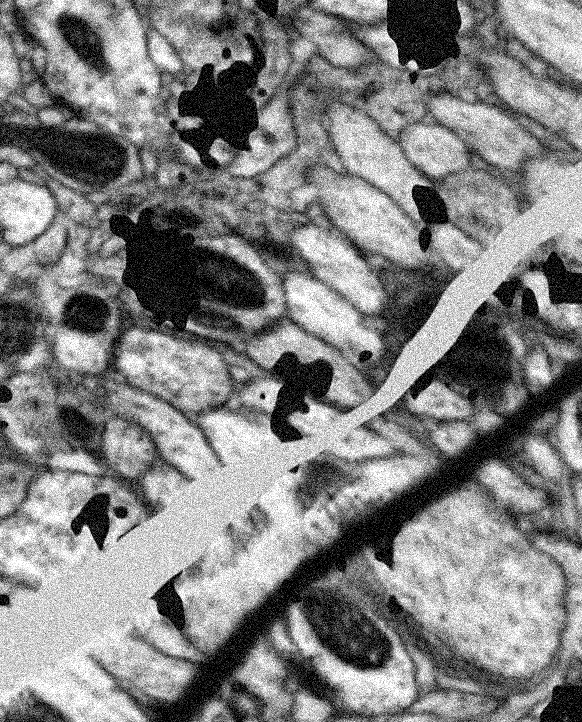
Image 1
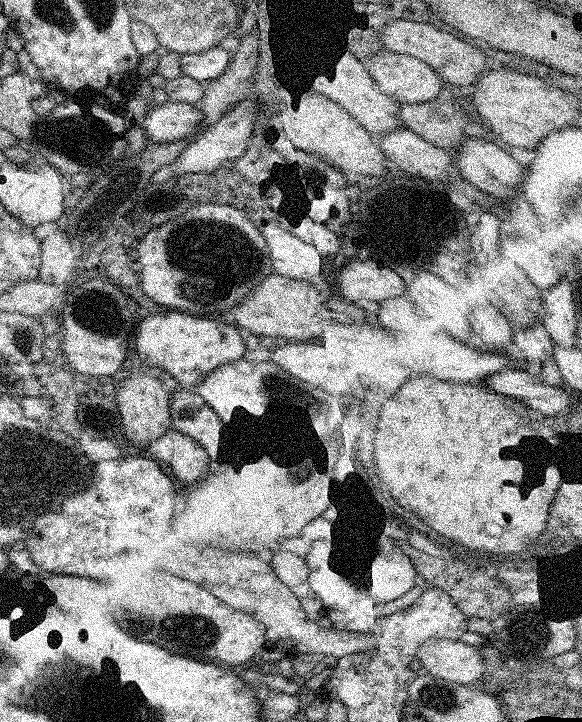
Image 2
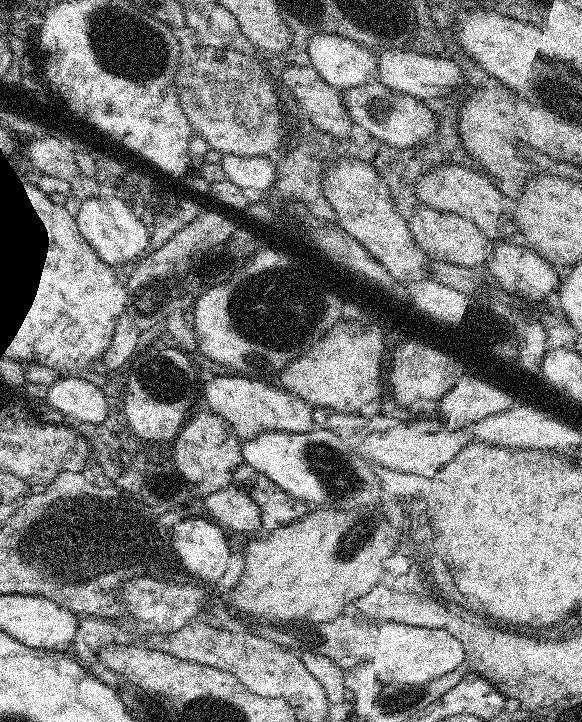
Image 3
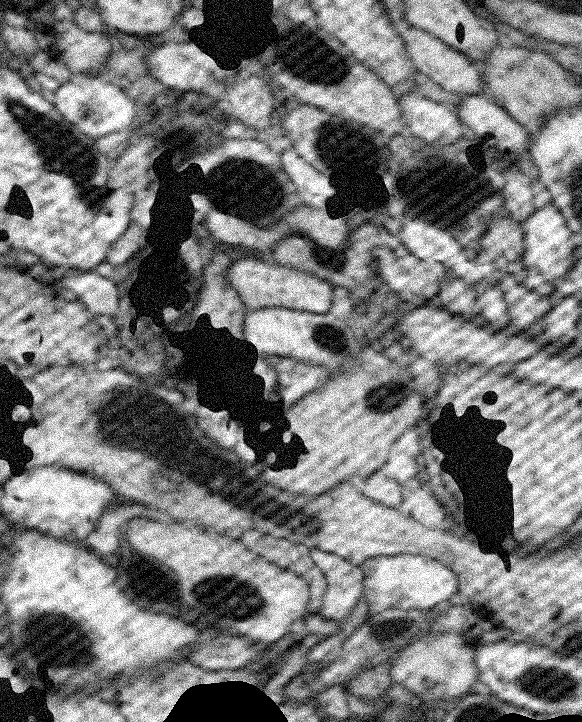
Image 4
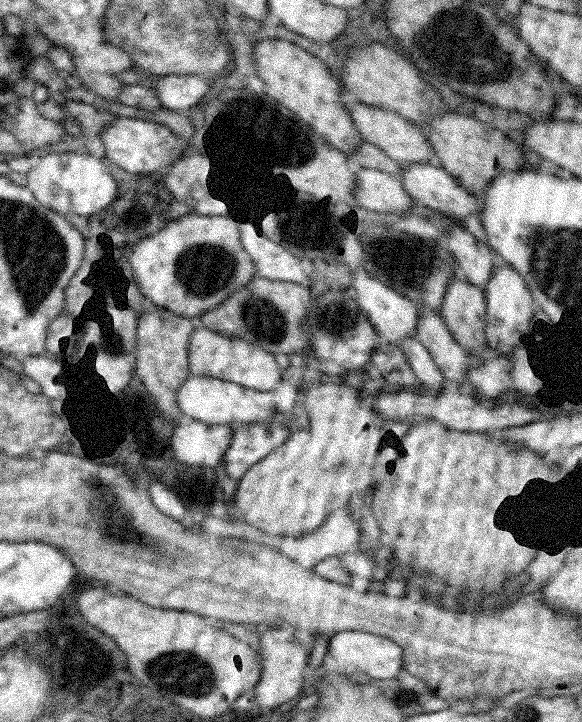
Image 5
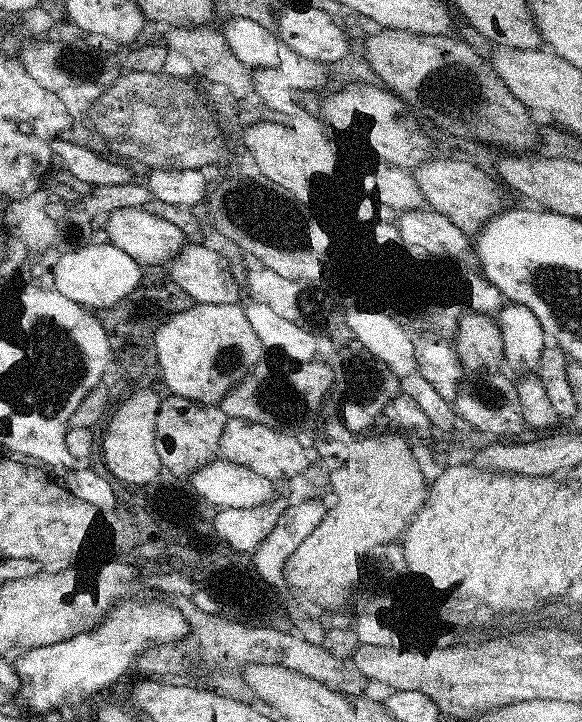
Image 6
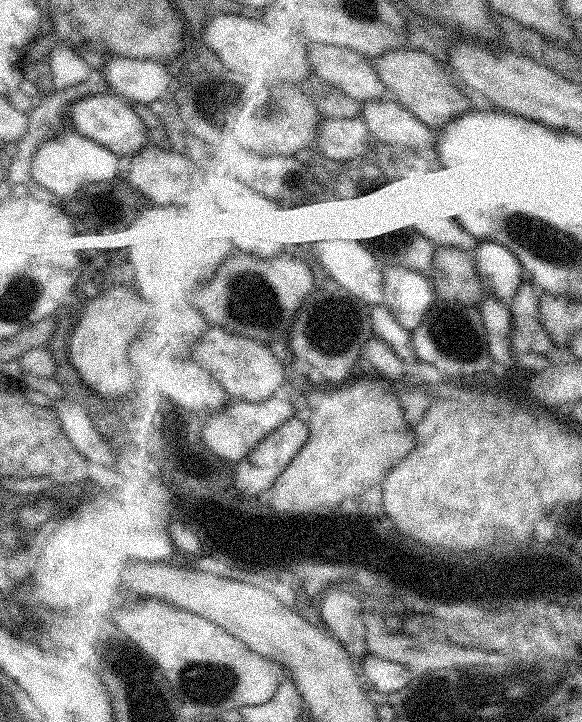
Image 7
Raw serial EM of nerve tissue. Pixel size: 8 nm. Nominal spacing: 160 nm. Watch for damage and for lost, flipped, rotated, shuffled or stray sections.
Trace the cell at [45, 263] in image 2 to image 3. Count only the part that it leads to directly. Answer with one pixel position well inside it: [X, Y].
[125, 337]

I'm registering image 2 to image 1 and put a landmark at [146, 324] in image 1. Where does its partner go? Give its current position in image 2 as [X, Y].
[157, 312]

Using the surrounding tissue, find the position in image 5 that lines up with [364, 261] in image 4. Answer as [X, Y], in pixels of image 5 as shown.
[307, 337]

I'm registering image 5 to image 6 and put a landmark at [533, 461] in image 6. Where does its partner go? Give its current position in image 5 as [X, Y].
[505, 409]

